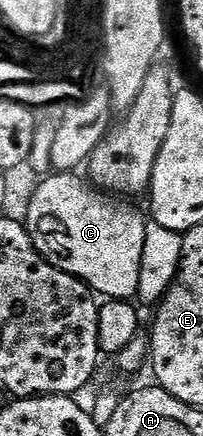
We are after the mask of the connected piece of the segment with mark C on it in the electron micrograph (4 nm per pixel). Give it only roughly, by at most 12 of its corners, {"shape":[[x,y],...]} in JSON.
{"shape":[[77,172],[23,225],[55,268],[133,300],[147,218]]}

